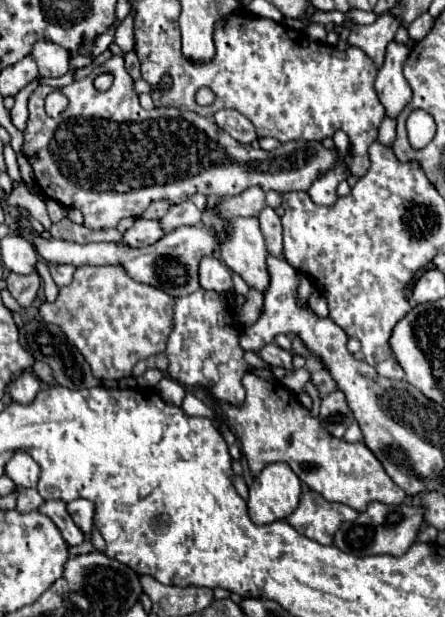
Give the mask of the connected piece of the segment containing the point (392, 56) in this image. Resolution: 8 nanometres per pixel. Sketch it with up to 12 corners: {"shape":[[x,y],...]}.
{"shape":[[392,41],[376,75],[376,93],[388,117],[412,99],[400,73],[410,49]]}

